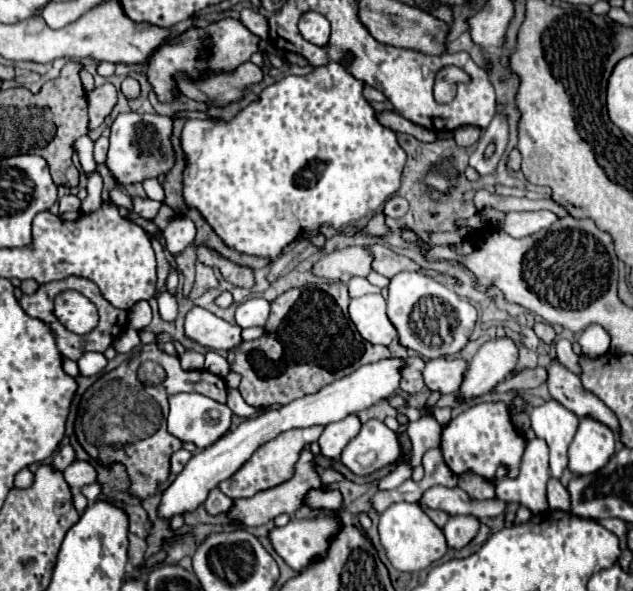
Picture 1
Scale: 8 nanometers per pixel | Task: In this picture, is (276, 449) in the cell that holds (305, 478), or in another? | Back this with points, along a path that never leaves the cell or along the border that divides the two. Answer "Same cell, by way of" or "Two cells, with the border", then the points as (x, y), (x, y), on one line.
Two cells, with the border (234, 500), (252, 498), (260, 491), (272, 490), (272, 487), (287, 483), (295, 475), (295, 466), (302, 451), (309, 447)

